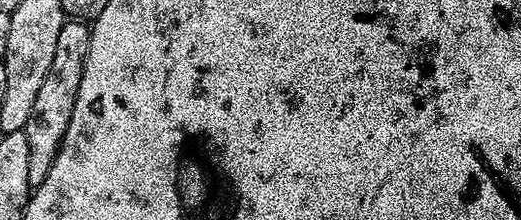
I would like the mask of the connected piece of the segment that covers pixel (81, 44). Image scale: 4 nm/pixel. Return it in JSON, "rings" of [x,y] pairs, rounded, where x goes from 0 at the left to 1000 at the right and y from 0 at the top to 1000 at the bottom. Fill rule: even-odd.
{"rings":[[[125,91],[111,159],[111,200],[104,209],[104,268],[96,286],[96,323],[88,323],[88,359],[81,359],[81,395],[65,445],[58,541],[50,541],[50,577],[44,595],[58,686],[56,791],[63,850],[77,841],[81,814],[88,814],[90,786],[96,782],[96,759],[104,759],[104,723],[127,614],[134,523],[142,523],[142,450],[150,432],[150,377],[157,377],[157,323],[165,286],[165,250],[173,232],[175,155],[175,127],[163,100]]]}

